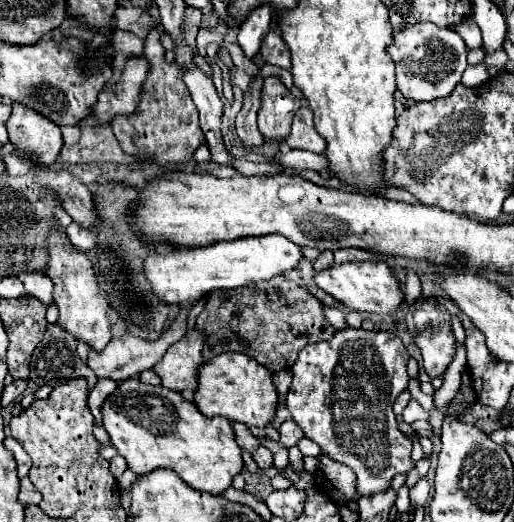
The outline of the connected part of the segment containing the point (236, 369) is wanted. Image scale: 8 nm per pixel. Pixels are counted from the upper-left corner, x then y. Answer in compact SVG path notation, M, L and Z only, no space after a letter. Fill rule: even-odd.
M223 352L217 358L201 364L197 372L195 404L205 416L225 416L231 422L243 422L251 426L267 426L275 418L279 404L277 390L271 380L271 372L247 354Z

